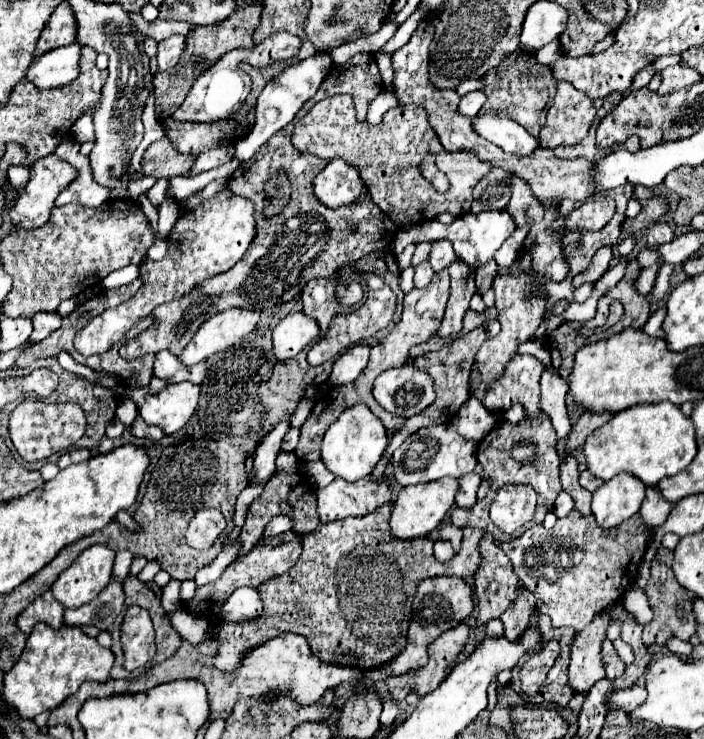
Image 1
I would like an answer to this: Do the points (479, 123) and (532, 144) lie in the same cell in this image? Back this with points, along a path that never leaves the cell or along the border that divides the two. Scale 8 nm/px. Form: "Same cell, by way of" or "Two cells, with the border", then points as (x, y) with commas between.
Same cell, by way of (518, 135)

